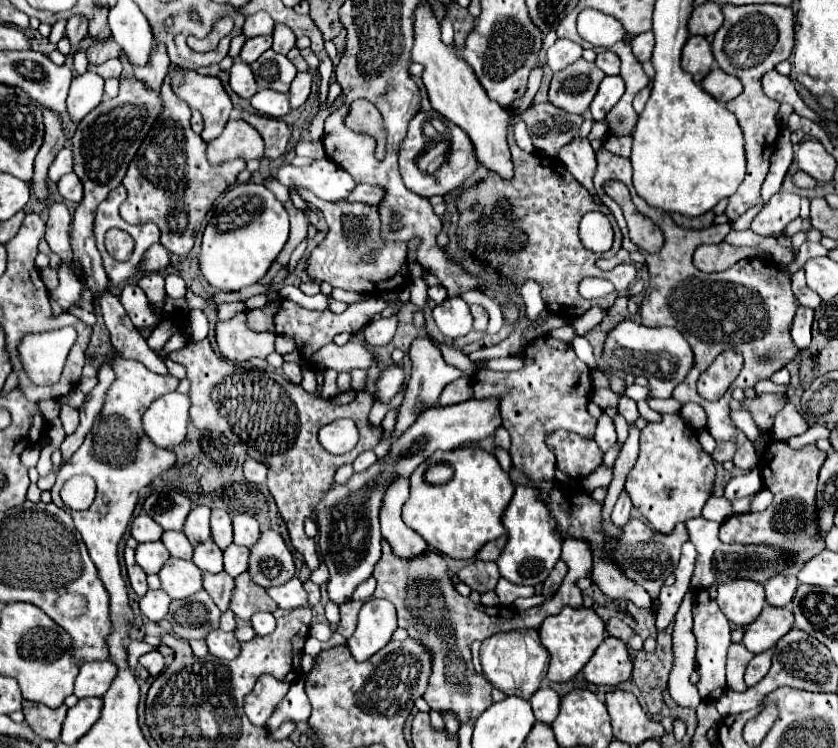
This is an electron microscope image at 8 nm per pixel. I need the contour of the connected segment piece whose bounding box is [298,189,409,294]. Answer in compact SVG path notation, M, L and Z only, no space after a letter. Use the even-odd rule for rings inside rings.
M307 189L298 190L301 198L321 210L329 227L325 240L313 250L307 260L307 272L317 282L329 282L332 287L355 290L365 294L381 294L407 286L407 244L381 240L379 208L363 202L327 202ZM373 254L373 260L367 260Z

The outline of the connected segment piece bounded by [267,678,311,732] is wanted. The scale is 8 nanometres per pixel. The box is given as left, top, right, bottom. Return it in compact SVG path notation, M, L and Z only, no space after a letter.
M295 680L291 682L291 688L285 696L285 700L277 706L277 710L273 712L273 716L269 718L267 722L267 728L273 732L275 728L279 728L285 720L293 720L293 722L305 722L309 720L309 714L311 714L311 704L305 696L305 686L303 686L305 680Z

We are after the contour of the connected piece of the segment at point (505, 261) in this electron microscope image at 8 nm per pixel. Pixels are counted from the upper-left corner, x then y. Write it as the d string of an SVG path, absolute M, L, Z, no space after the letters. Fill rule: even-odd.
M512 126L508 128L507 141L515 164L513 180L501 180L489 174L487 182L479 184L477 188L469 188L457 202L461 214L457 234L463 240L463 246L471 250L479 260L509 276L515 282L511 286L511 292L515 292L529 278L537 280L543 288L547 310L563 320L573 320L585 314L591 306L611 308L615 296L585 300L577 290L581 278L585 276L605 278L613 282L615 290L627 290L637 276L637 268L631 264L619 264L609 272L599 270L595 266L595 260L605 258L607 254L611 256L613 248L609 252L595 254L581 244L579 222L583 214L589 210L601 210L607 216L611 214L603 204L595 202L595 198L565 170L557 158L553 166L551 158L523 152L515 144ZM547 192L553 192L551 202L547 198Z

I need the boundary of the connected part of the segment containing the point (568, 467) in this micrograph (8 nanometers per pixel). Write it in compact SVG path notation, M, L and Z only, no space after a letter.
M567 430L553 432L547 444L555 452L559 468L573 480L589 476L603 462L603 452L595 440L585 440Z

